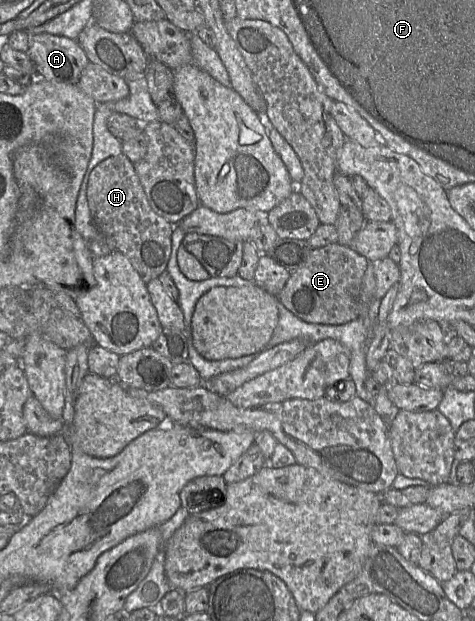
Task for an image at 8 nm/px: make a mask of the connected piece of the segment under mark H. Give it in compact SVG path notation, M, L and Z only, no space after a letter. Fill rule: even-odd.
M124 154L103 160L91 171L87 199L93 223L111 251L119 251L128 258L145 283L166 271L174 225L151 209L134 165Z

